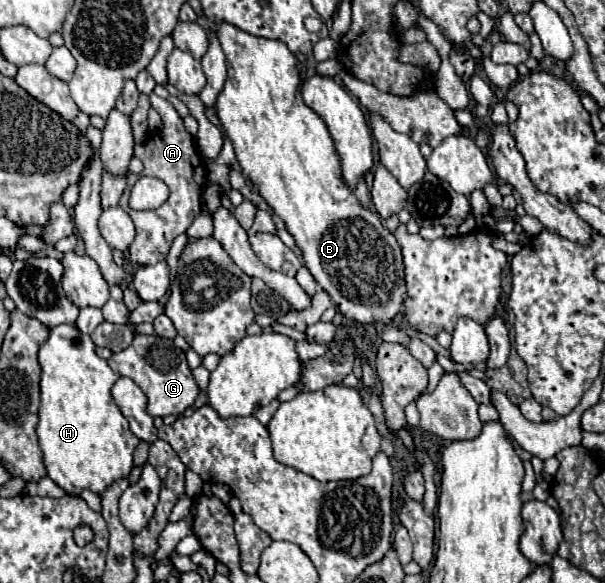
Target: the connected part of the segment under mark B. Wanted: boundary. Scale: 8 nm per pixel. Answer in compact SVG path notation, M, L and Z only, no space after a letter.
M227 22L219 26L217 38L227 56L227 82L217 98L215 110L227 138L233 142L235 156L245 176L257 186L261 198L273 208L273 212L285 220L287 230L303 250L305 266L337 304L341 314L361 324L389 324L397 312L401 312L405 298L403 256L399 244L383 226L381 218L371 210L361 208L355 194L343 184L339 174L339 156L335 154L329 130L301 98L297 58L283 42L257 38Z

